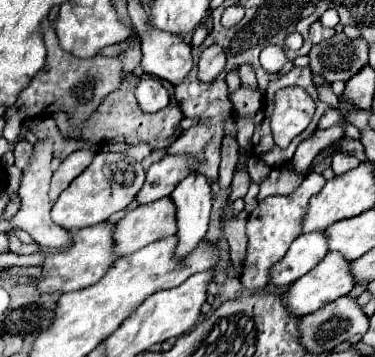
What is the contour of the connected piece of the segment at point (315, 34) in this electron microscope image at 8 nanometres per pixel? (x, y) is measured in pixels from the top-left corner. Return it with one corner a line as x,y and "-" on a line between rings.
316,20
316,24
310,26
310,40
312,40
312,44
328,40
332,34
334,34
334,28
324,28
318,20

